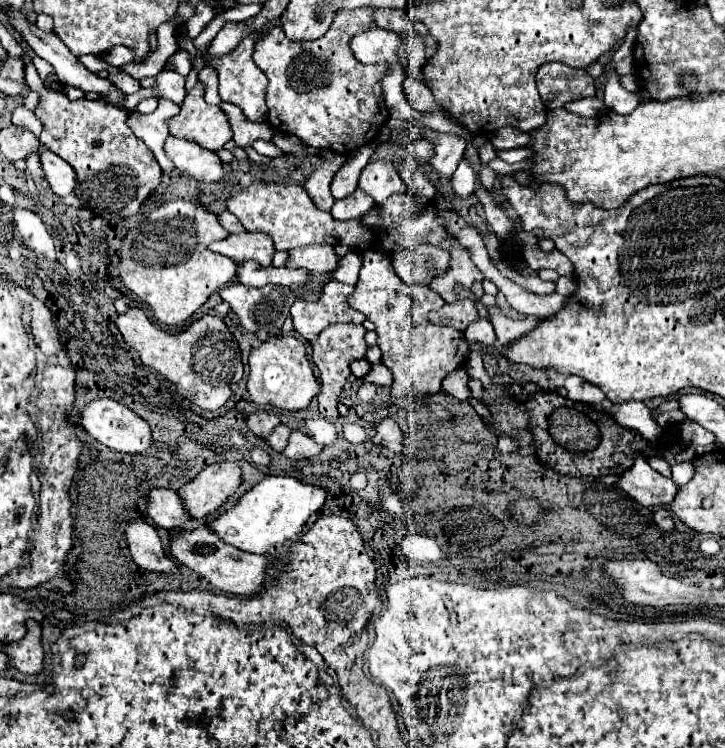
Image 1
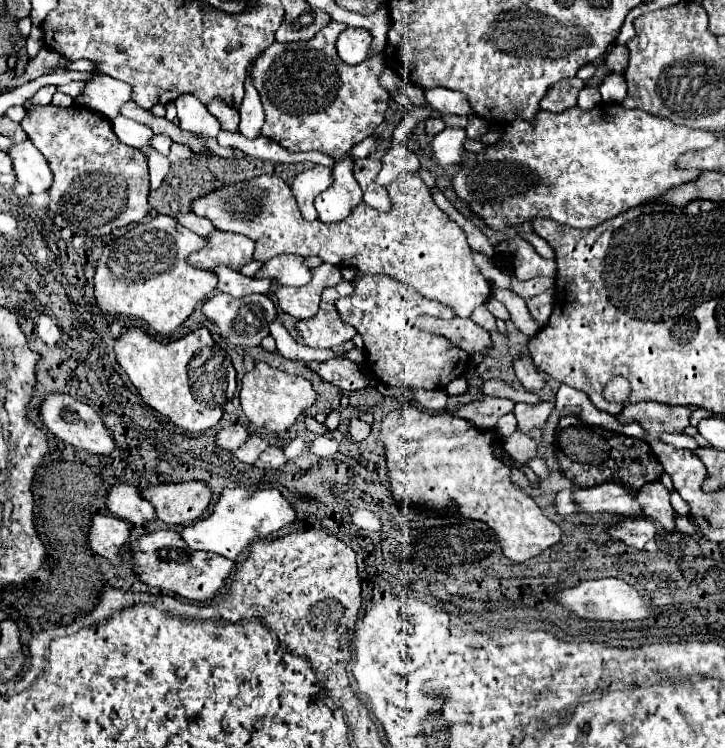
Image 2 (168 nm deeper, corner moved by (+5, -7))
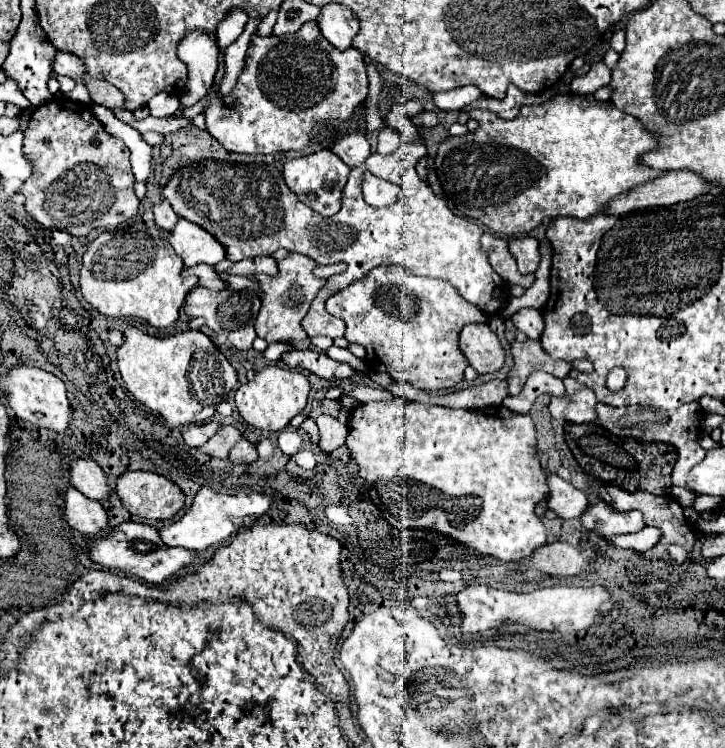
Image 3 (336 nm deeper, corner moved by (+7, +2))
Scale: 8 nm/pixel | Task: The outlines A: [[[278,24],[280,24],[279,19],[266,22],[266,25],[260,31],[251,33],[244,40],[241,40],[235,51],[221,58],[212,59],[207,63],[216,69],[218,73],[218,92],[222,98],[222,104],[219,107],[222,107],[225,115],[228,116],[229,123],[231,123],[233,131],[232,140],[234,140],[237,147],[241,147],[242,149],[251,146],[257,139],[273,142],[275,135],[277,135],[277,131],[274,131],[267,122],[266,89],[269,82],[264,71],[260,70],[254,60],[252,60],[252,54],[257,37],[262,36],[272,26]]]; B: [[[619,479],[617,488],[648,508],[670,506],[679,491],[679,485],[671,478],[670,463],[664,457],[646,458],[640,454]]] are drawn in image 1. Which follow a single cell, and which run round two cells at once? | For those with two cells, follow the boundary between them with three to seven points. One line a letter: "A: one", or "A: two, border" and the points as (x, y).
A: two, border (222, 102), (234, 103), (250, 121), (266, 122)
B: two, border (647, 458), (647, 463), (654, 470), (670, 477)

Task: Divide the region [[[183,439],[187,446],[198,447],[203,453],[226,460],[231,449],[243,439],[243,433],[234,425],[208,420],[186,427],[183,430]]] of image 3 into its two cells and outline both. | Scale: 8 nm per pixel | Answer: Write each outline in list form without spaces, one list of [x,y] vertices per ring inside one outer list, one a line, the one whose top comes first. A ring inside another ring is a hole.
[[[210,420],[201,424],[192,424],[183,430],[183,439],[187,446],[199,448],[204,446],[210,437],[217,436],[223,426],[219,422]]]
[[[224,425],[222,430],[219,430],[217,436],[210,437],[209,441],[204,446],[199,447],[203,453],[207,453],[219,460],[229,458],[231,449],[243,439],[243,433],[234,427],[234,425]]]

